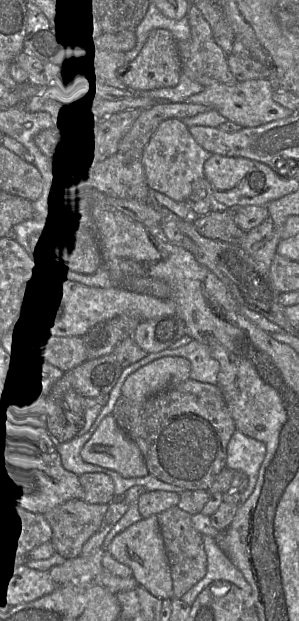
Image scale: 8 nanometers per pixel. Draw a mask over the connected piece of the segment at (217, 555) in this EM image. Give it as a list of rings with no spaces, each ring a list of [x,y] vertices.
[[[202,535],[202,540],[207,555],[206,574],[179,599],[182,599],[188,605],[192,605],[200,592],[216,581],[227,581],[247,593],[252,593],[251,585],[241,571],[232,563],[227,554],[220,548],[217,540],[208,535]]]

